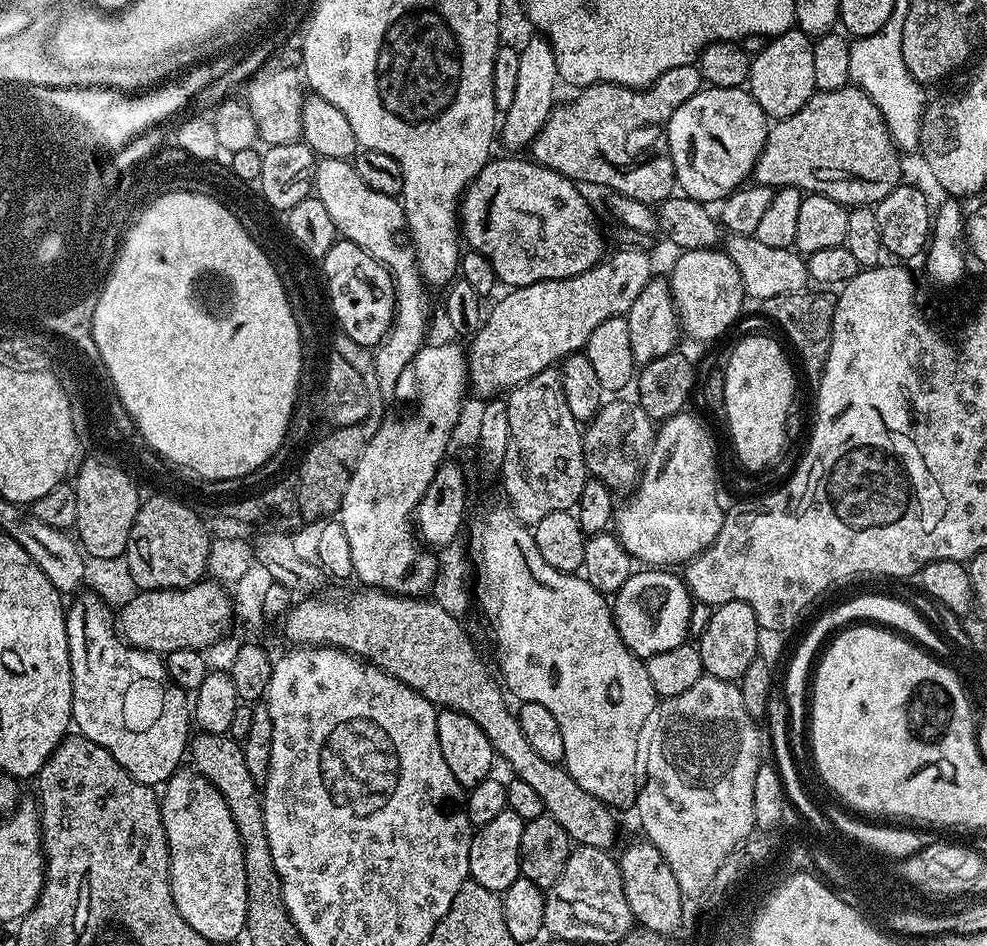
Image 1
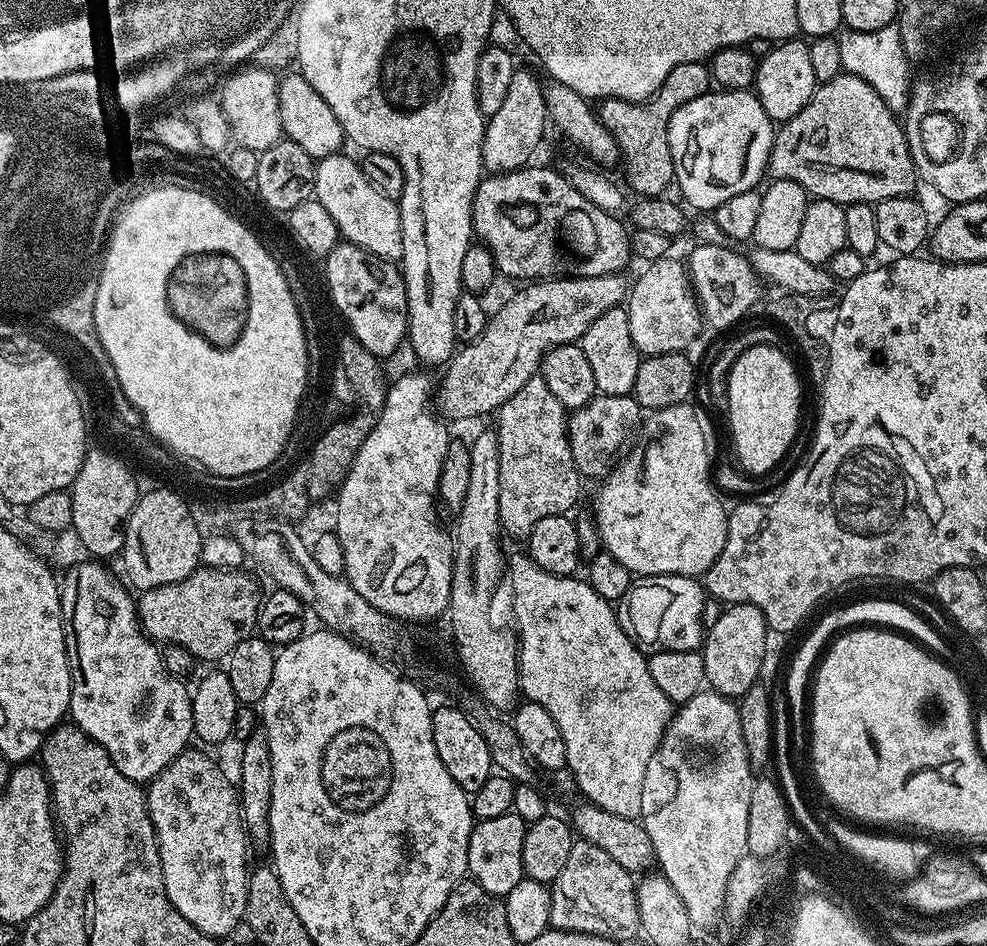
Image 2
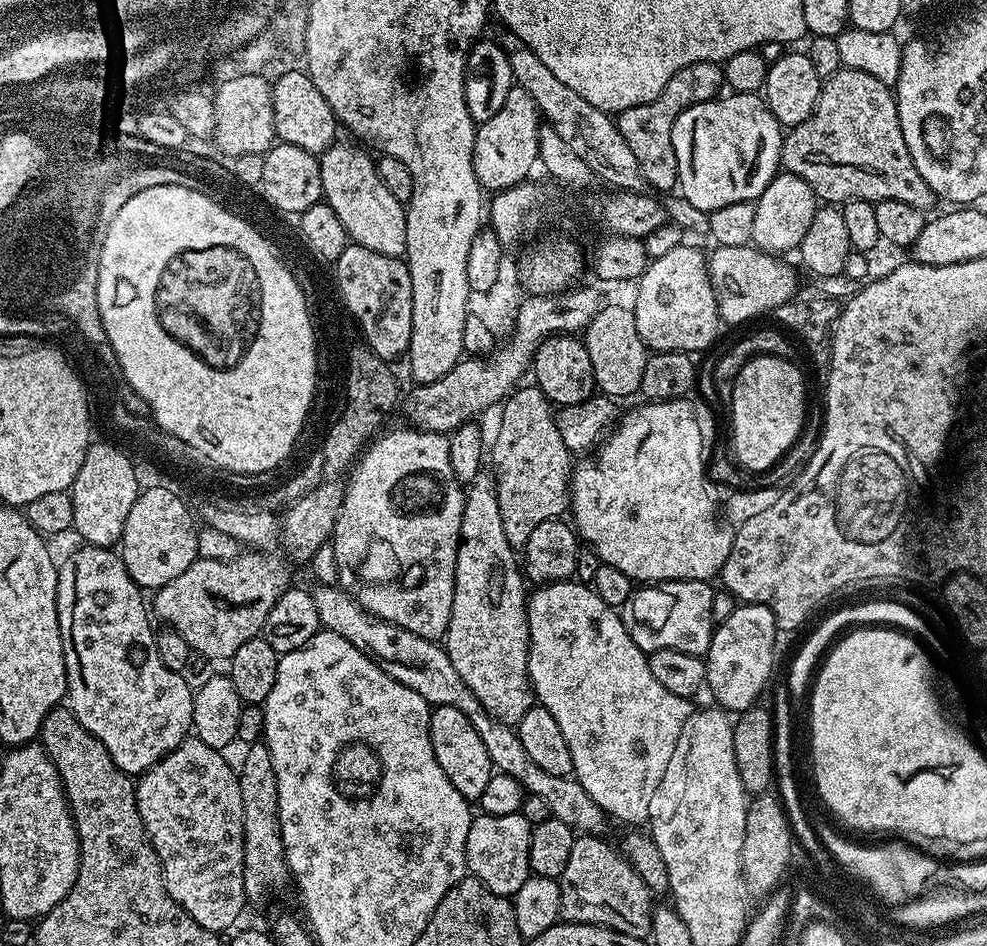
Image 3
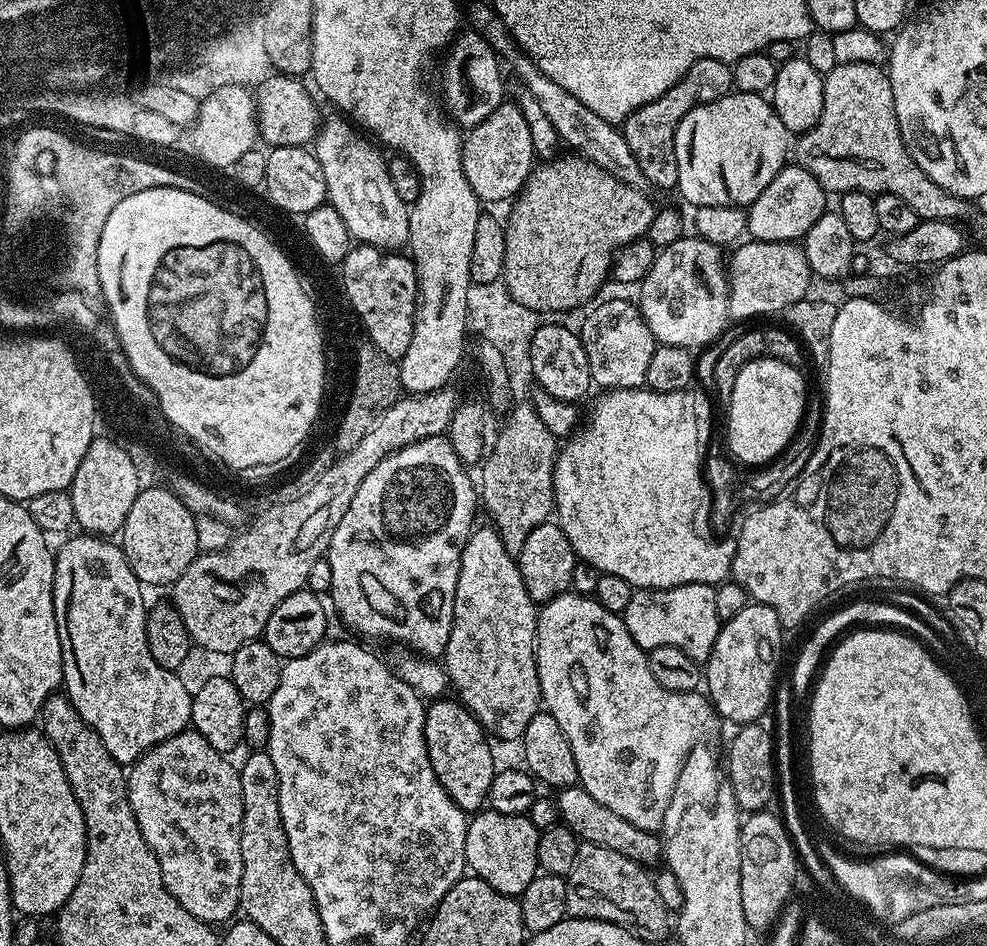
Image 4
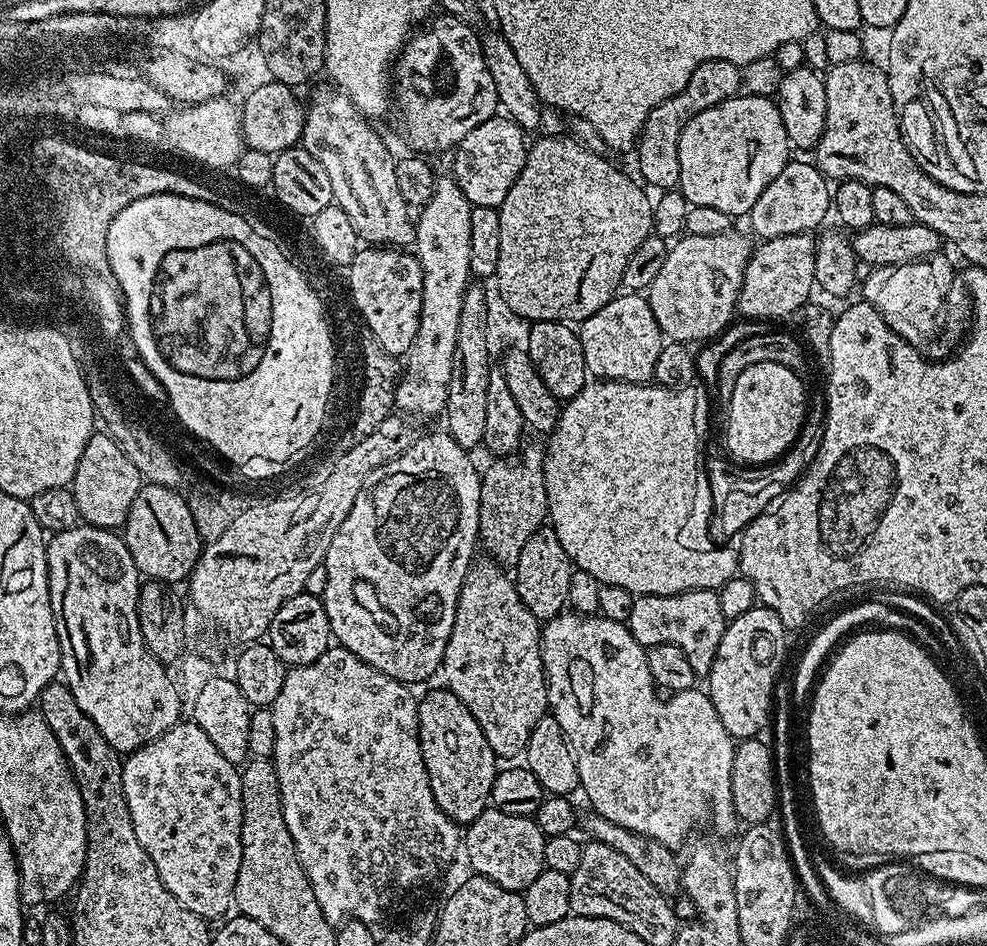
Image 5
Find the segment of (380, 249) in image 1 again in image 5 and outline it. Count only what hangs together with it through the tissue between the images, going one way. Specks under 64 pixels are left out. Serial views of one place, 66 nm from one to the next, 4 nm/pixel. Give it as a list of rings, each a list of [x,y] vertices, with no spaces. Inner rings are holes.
[[[324,82],[321,88],[312,92],[312,97],[306,100],[304,110],[304,131],[302,133],[302,147],[326,169],[330,178],[332,199],[346,214],[350,214],[350,222],[354,222],[354,230],[360,235],[361,241],[372,246],[408,246],[413,243],[416,235],[416,225],[413,213],[407,202],[398,191],[398,177],[395,176],[396,160],[388,153],[384,140],[371,128],[369,117],[363,116],[350,102],[346,93],[331,83]]]

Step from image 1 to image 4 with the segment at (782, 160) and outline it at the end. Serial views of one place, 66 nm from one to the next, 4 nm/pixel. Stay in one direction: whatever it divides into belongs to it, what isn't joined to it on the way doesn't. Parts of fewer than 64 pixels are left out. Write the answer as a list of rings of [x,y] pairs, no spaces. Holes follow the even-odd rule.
[[[850,61],[836,64],[834,70],[830,70],[830,74],[824,77],[824,101],[818,122],[810,131],[799,133],[797,140],[800,141],[794,144],[795,163],[810,170],[810,174],[818,178],[824,191],[829,194],[854,190],[898,194],[898,198],[902,198],[902,202],[906,202],[906,206],[910,206],[910,210],[914,210],[914,214],[918,214],[921,220],[964,222],[968,216],[969,201],[935,184],[909,154],[894,110],[894,90],[888,81],[887,71],[879,63]]]

